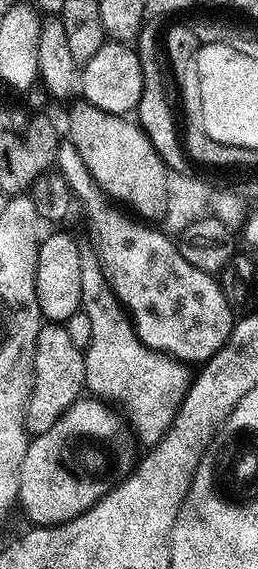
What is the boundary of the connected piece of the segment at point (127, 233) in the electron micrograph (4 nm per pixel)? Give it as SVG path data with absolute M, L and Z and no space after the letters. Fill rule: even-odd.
M69 139L60 142L55 168L70 183L79 208L80 205L84 208L88 233L96 248L95 260L108 286L124 306L140 342L177 361L209 361L228 342L234 324L233 306L228 304L219 280L213 274L198 271L198 267L190 267L182 259L179 244L167 232L149 227L135 216L127 217L128 213L95 181Z

